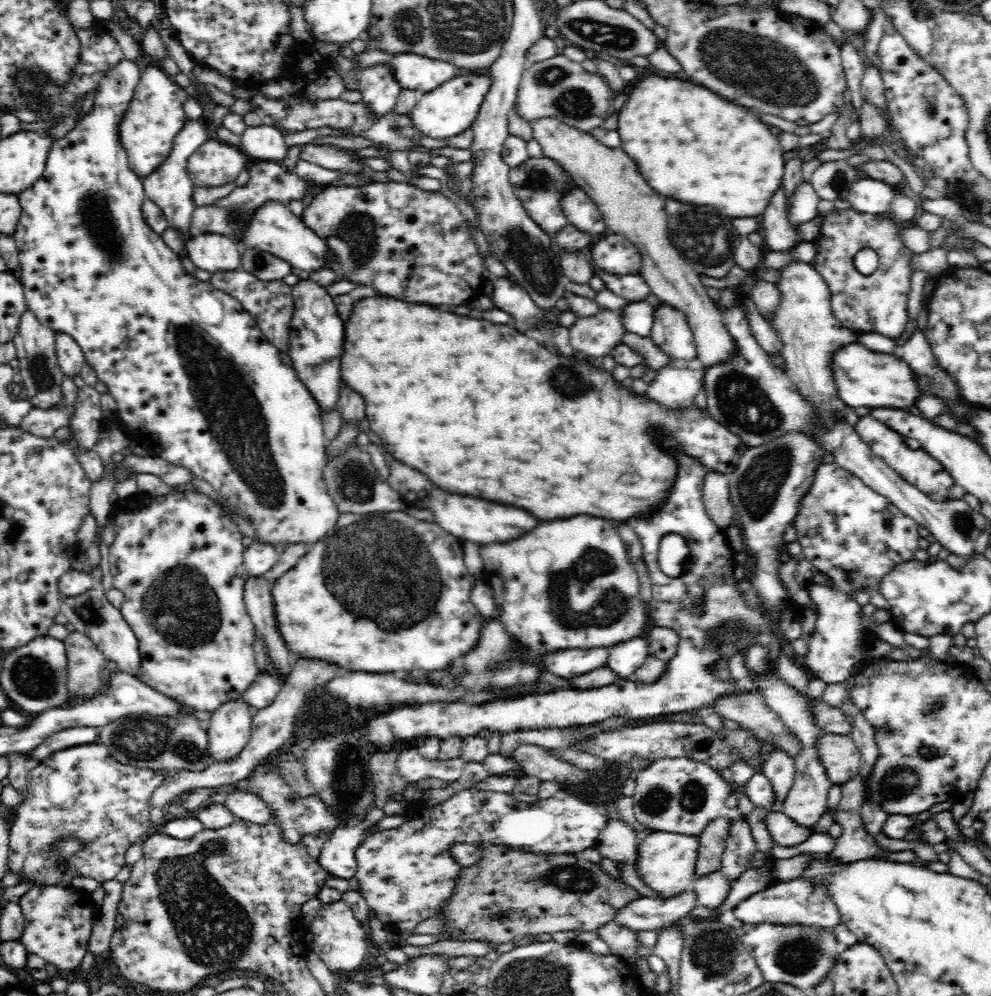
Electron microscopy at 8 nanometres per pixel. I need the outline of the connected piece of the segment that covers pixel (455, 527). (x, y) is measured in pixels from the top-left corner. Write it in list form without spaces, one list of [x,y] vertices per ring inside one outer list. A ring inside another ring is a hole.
[[[392,462],[390,466],[390,486],[404,494],[408,500],[410,506],[418,504],[420,510],[422,508],[430,508],[434,512],[434,518],[436,518],[436,524],[448,532],[450,536],[454,538],[460,538],[462,542],[470,540],[470,542],[476,542],[478,546],[488,546],[488,544],[502,544],[502,542],[510,542],[510,540],[516,540],[516,538],[522,538],[524,534],[532,532],[534,528],[540,526],[540,520],[522,510],[522,508],[514,508],[514,506],[502,506],[502,504],[494,504],[494,502],[486,502],[486,500],[478,500],[478,498],[466,498],[466,496],[452,496],[452,494],[446,494],[442,490],[436,490],[420,472],[408,468],[408,466],[402,466],[398,462]],[[420,498],[426,498],[426,500],[420,500]]]

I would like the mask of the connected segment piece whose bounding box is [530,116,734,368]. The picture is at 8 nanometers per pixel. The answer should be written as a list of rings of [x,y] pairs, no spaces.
[[[552,116],[532,120],[530,128],[534,140],[542,146],[544,156],[558,160],[558,164],[562,164],[570,172],[574,186],[582,188],[584,194],[594,204],[598,204],[608,232],[624,236],[638,248],[642,256],[640,276],[648,284],[650,294],[658,296],[660,302],[666,302],[686,314],[696,338],[698,360],[706,368],[720,364],[722,360],[730,360],[730,356],[734,356],[734,340],[726,330],[724,314],[720,314],[708,298],[708,290],[698,280],[700,274],[692,270],[692,266],[684,260],[674,242],[670,242],[668,216],[664,212],[666,198],[656,194],[640,178],[632,158],[622,148],[606,148],[596,140],[594,134],[586,134]]]

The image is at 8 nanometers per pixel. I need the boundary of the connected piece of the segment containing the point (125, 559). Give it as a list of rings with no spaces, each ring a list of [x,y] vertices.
[[[136,492],[134,496],[122,500],[116,508],[118,514],[118,530],[116,530],[116,540],[110,544],[110,572],[112,572],[112,580],[114,580],[114,588],[122,590],[124,594],[124,602],[120,606],[120,612],[124,616],[124,620],[130,624],[130,628],[134,630],[134,634],[138,636],[138,656],[140,660],[140,668],[136,678],[146,682],[150,688],[154,688],[156,692],[162,692],[164,696],[176,700],[178,704],[194,710],[196,714],[200,712],[214,712],[216,708],[220,708],[222,704],[230,702],[230,700],[238,700],[242,698],[242,694],[254,684],[254,680],[260,676],[260,668],[256,662],[256,654],[252,648],[254,642],[254,634],[256,634],[256,626],[244,606],[244,584],[250,578],[250,574],[246,572],[244,566],[244,550],[242,550],[242,530],[240,524],[234,522],[232,514],[226,514],[226,510],[214,502],[208,494],[204,492],[168,492],[166,496],[150,496],[150,494],[142,494]]]

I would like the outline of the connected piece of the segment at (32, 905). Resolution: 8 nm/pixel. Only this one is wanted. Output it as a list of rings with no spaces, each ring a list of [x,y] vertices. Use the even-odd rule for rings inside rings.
[[[34,886],[18,902],[22,916],[26,918],[26,928],[22,936],[22,946],[28,954],[36,954],[46,962],[54,964],[58,970],[80,968],[82,958],[88,952],[88,940],[92,934],[92,924],[98,910],[92,908],[88,894],[74,888],[60,886]]]

